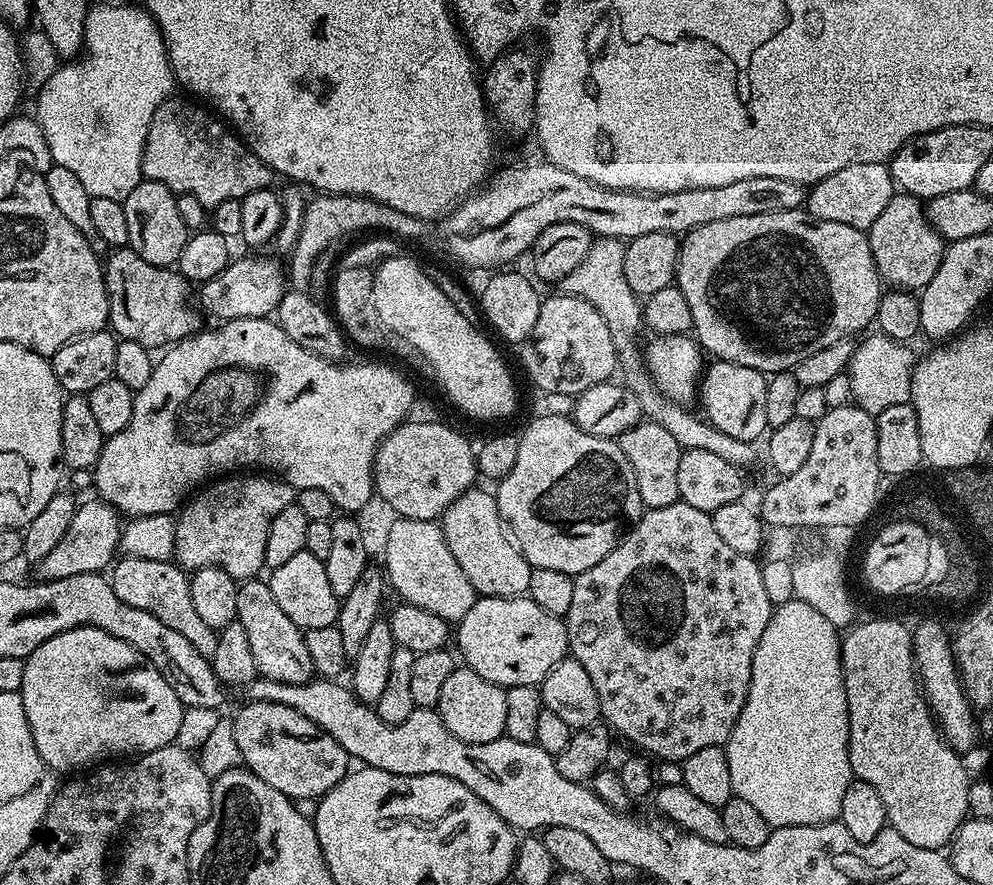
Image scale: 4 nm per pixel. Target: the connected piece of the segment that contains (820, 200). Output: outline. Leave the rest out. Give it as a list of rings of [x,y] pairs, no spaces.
[[[858,162],[858,166],[842,166],[830,178],[822,178],[806,192],[806,210],[814,218],[826,222],[842,222],[861,230],[867,228],[886,210],[894,195],[892,170],[887,163]]]

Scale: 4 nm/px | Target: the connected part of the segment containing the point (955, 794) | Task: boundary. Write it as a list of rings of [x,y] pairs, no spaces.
[[[864,620],[853,623],[840,642],[848,703],[848,757],[855,779],[870,782],[886,806],[888,824],[919,848],[944,850],[968,816],[970,775],[964,769],[961,753],[951,748],[940,731],[924,698],[912,653],[912,632],[900,620]]]

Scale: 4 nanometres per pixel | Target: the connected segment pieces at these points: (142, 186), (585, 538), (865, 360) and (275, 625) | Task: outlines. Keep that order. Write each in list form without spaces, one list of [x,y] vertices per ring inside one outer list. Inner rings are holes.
[[[141,179],[134,190],[122,202],[126,210],[126,223],[130,229],[127,247],[133,248],[138,255],[146,258],[154,266],[172,268],[186,246],[190,231],[178,214],[177,193],[170,191],[162,182]]]
[[[541,414],[537,420],[532,420],[525,426],[524,433],[519,433],[518,439],[520,441],[518,462],[514,462],[514,470],[510,470],[510,474],[506,474],[503,480],[499,481],[494,488],[496,505],[500,511],[500,516],[504,519],[512,539],[519,546],[521,554],[528,559],[533,568],[562,570],[562,574],[570,574],[575,578],[580,573],[590,570],[590,566],[598,566],[598,562],[602,562],[602,558],[606,558],[606,554],[610,554],[610,550],[614,550],[614,546],[620,543],[625,529],[639,520],[645,511],[642,498],[638,494],[638,482],[634,478],[634,470],[630,466],[630,462],[626,462],[626,454],[622,454],[619,443],[615,439],[586,434],[586,430],[579,428],[575,420],[567,416]]]
[[[874,332],[861,345],[853,349],[851,362],[848,364],[846,373],[851,384],[853,403],[860,409],[866,410],[872,416],[877,416],[889,406],[907,404],[912,399],[912,369],[916,367],[917,357],[912,357],[912,352],[907,343],[899,342],[881,332]]]
[[[253,578],[243,581],[237,587],[238,610],[236,619],[246,630],[246,638],[250,638],[250,650],[254,654],[257,673],[263,679],[282,682],[283,684],[304,684],[313,679],[314,669],[310,662],[310,650],[306,650],[304,632],[280,607],[274,594],[270,594],[267,579]]]

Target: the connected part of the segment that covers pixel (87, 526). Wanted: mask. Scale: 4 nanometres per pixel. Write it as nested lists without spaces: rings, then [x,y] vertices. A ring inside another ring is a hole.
[[[91,499],[77,507],[65,537],[36,565],[34,572],[37,572],[39,581],[56,581],[58,578],[73,577],[74,574],[100,572],[113,563],[119,549],[121,517],[104,501]]]

